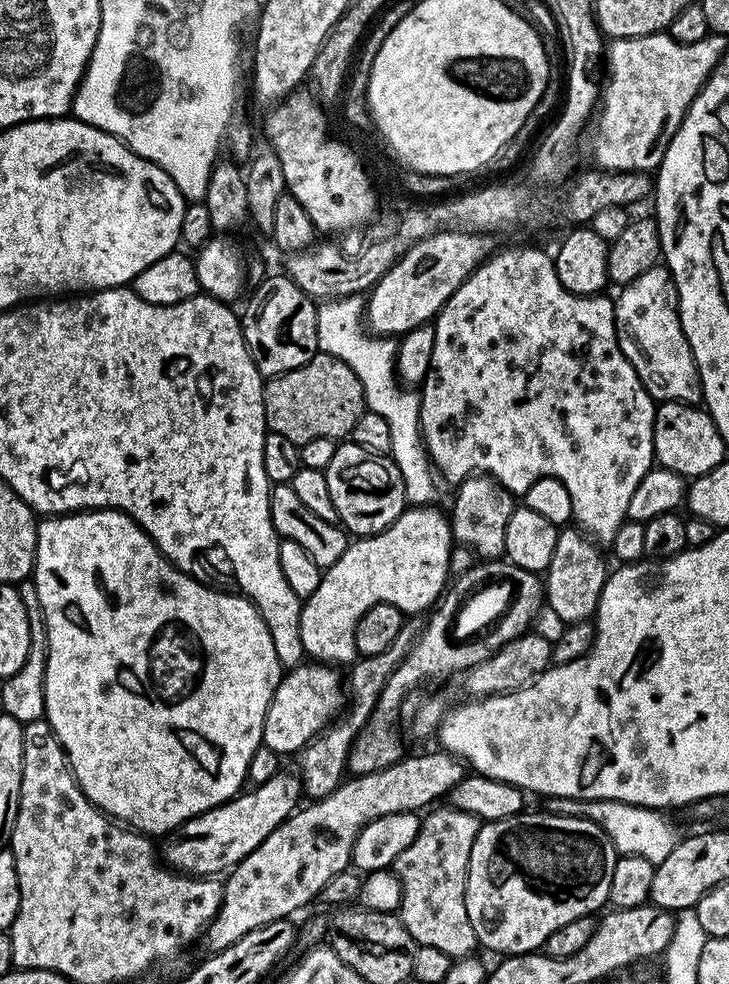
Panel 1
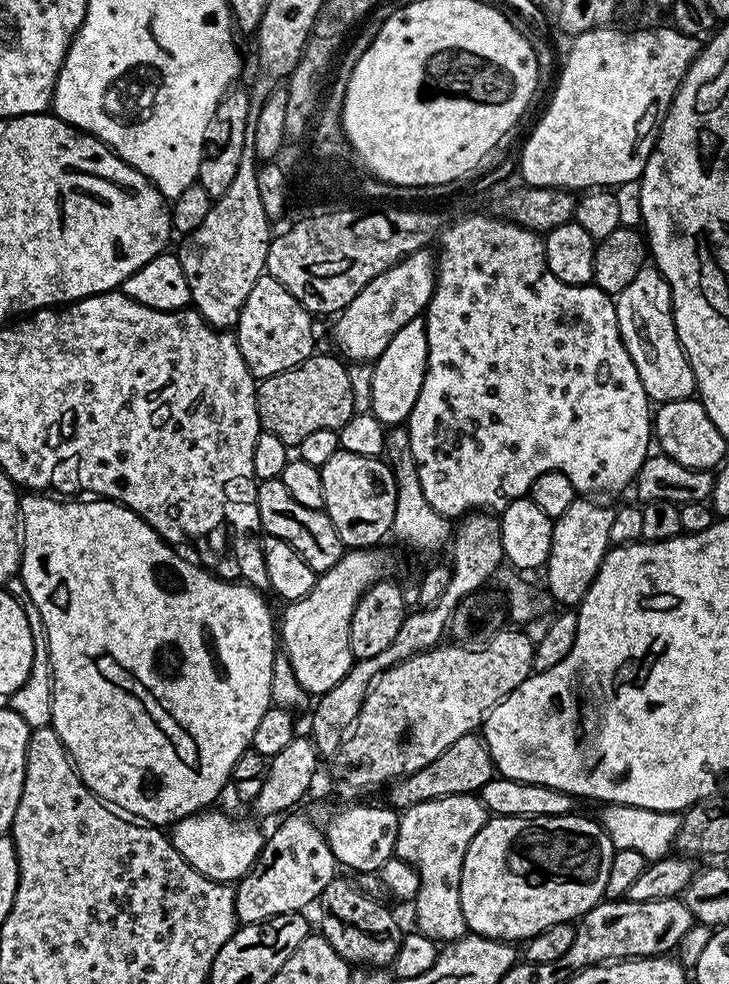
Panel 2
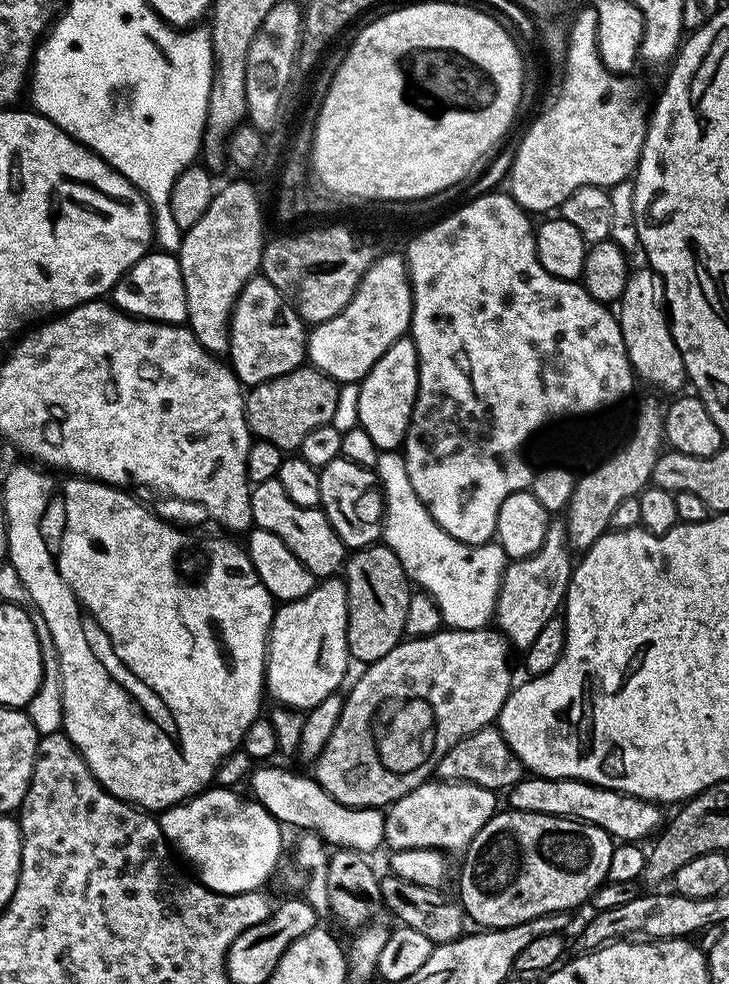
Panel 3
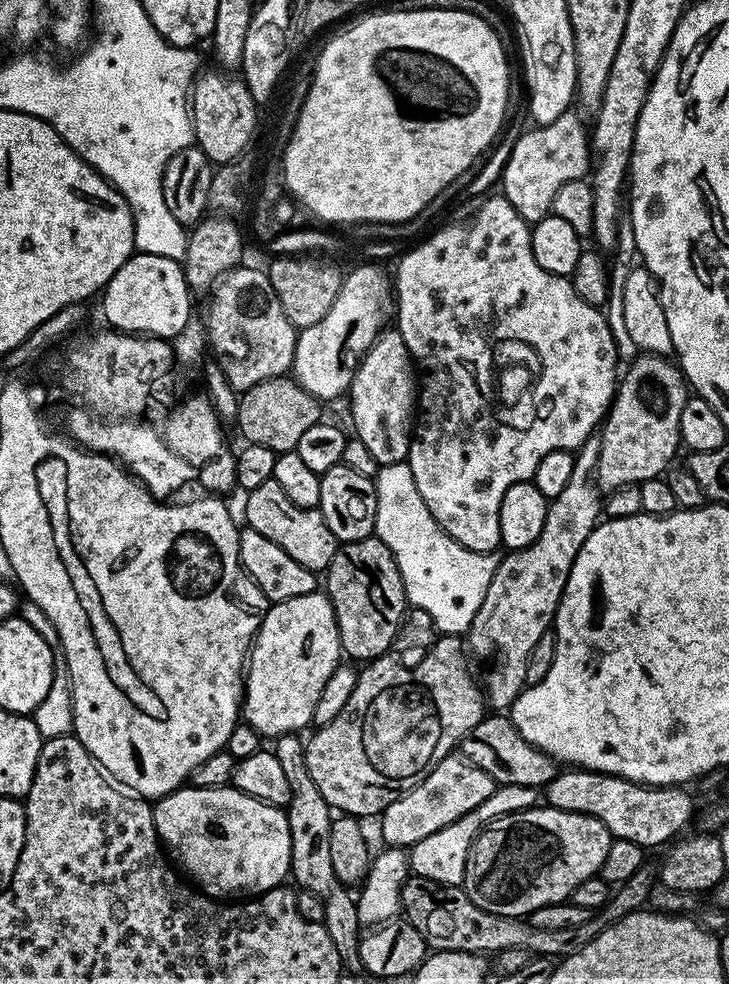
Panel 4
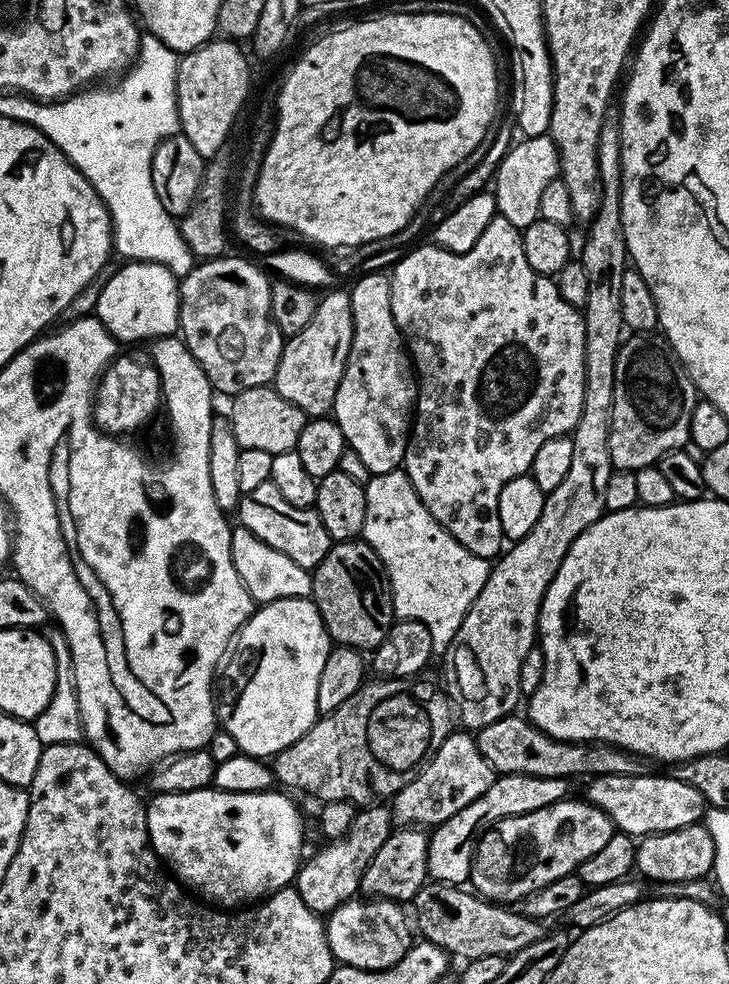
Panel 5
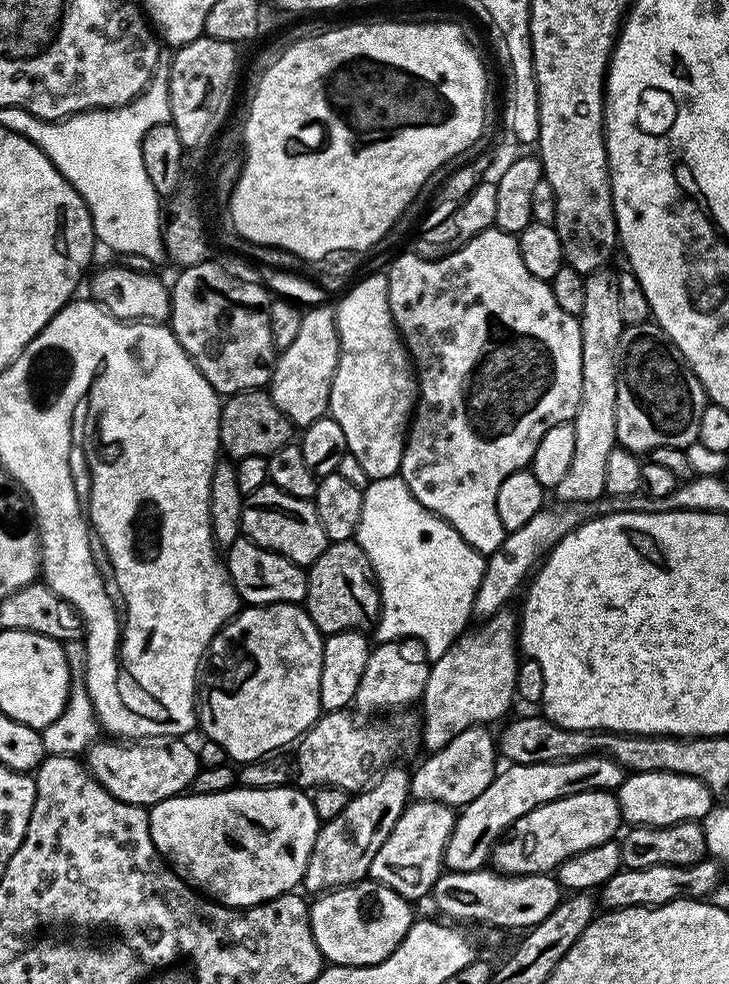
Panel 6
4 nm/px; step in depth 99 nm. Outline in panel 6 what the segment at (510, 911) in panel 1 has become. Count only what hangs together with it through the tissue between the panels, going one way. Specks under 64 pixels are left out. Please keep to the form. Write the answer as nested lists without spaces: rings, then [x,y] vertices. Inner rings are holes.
[[[611,791],[579,792],[573,796],[558,798],[515,820],[503,837],[496,841],[490,864],[495,871],[506,876],[551,873],[562,862],[566,862],[566,858],[582,854],[582,850],[590,850],[590,846],[598,846],[613,839],[617,835],[616,827],[621,827],[621,824],[620,807]]]

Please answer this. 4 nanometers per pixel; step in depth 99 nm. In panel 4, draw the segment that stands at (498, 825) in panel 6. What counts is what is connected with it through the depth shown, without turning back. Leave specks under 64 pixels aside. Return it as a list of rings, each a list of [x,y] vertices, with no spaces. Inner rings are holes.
[[[499,785],[496,792],[490,794],[490,798],[486,798],[486,802],[482,802],[477,808],[470,810],[470,814],[458,818],[458,822],[450,822],[450,826],[446,826],[442,830],[434,830],[434,834],[429,834],[427,838],[422,838],[407,849],[409,869],[415,875],[426,878],[430,882],[463,885],[466,874],[466,858],[470,854],[470,846],[476,841],[476,835],[497,816],[509,816],[511,812],[525,812],[527,808],[537,807],[537,804],[537,789],[530,786]]]

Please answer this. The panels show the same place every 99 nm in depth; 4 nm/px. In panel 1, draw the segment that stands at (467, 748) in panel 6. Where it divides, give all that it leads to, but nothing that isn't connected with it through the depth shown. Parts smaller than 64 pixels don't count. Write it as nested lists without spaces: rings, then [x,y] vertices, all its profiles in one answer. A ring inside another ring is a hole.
[[[436,806],[421,819],[418,838],[398,854],[392,863],[402,886],[398,915],[402,926],[421,948],[434,946],[453,958],[468,958],[477,951],[474,926],[466,914],[466,882],[470,866],[470,850],[480,833],[477,816],[451,806]],[[429,815],[429,816],[428,816]],[[428,816],[428,817],[427,817]]]

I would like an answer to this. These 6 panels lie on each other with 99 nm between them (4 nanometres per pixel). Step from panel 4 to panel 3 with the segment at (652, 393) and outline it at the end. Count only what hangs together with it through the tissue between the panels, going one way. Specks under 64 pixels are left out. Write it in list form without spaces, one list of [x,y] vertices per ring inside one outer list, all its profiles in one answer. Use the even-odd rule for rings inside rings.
[[[648,396],[636,412],[636,425],[632,428],[632,437],[617,452],[612,452],[593,472],[581,475],[574,486],[574,494],[566,509],[566,524],[570,529],[570,543],[573,549],[587,550],[598,542],[598,538],[612,528],[614,509],[625,498],[639,496],[649,487],[654,462],[658,462],[665,447],[664,413],[662,404]]]

